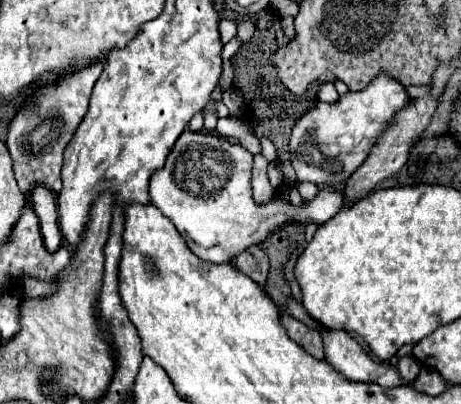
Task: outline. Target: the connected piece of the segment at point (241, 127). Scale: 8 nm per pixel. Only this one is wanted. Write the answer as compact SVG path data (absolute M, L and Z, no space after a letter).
M219 118L217 122L217 132L229 140L239 142L243 148L247 148L251 154L259 154L259 140L253 136L249 124L241 118Z

